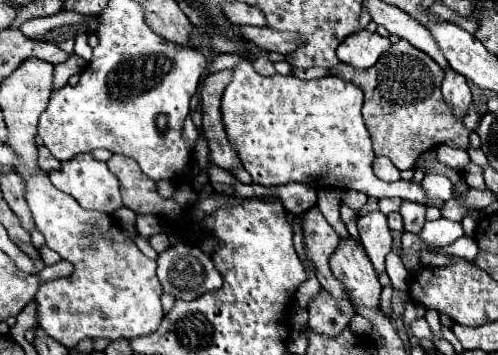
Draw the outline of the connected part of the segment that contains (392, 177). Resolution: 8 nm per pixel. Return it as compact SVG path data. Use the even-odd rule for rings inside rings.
M374 157L374 173L382 181L400 181L400 171L388 157Z

